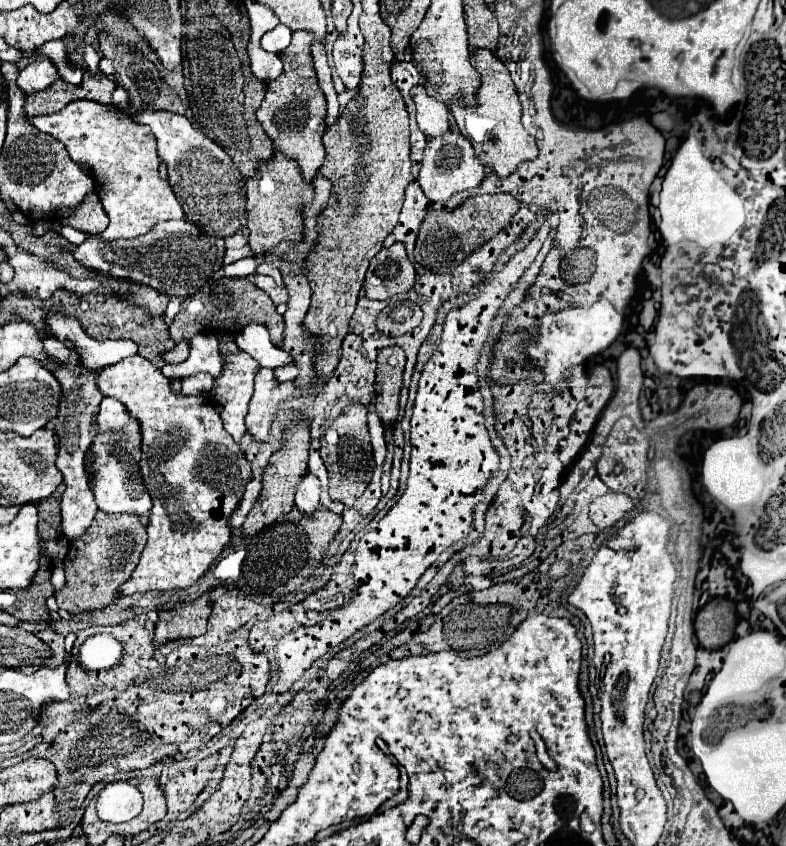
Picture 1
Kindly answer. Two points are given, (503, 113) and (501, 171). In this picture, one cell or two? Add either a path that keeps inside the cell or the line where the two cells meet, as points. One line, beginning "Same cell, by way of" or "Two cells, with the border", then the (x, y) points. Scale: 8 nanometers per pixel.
Same cell, by way of (512, 134)

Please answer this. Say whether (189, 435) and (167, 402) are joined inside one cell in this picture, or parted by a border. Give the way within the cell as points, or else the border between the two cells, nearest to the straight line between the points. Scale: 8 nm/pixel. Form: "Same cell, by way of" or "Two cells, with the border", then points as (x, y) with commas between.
Same cell, by way of (165, 415)

